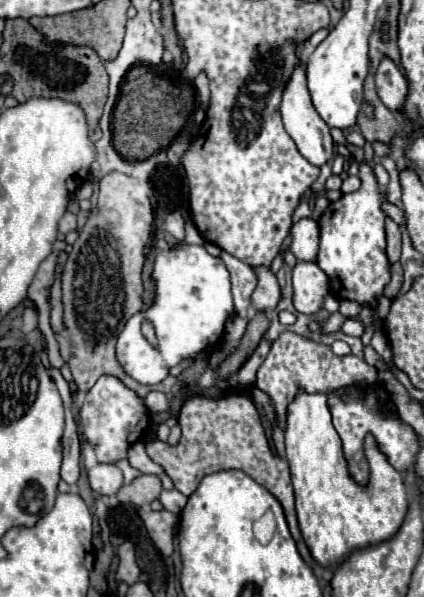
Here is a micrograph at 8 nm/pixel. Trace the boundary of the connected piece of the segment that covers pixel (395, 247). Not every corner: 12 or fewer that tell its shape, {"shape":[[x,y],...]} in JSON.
{"shape":[[385,219],[387,257],[395,263],[401,257],[401,229]]}

